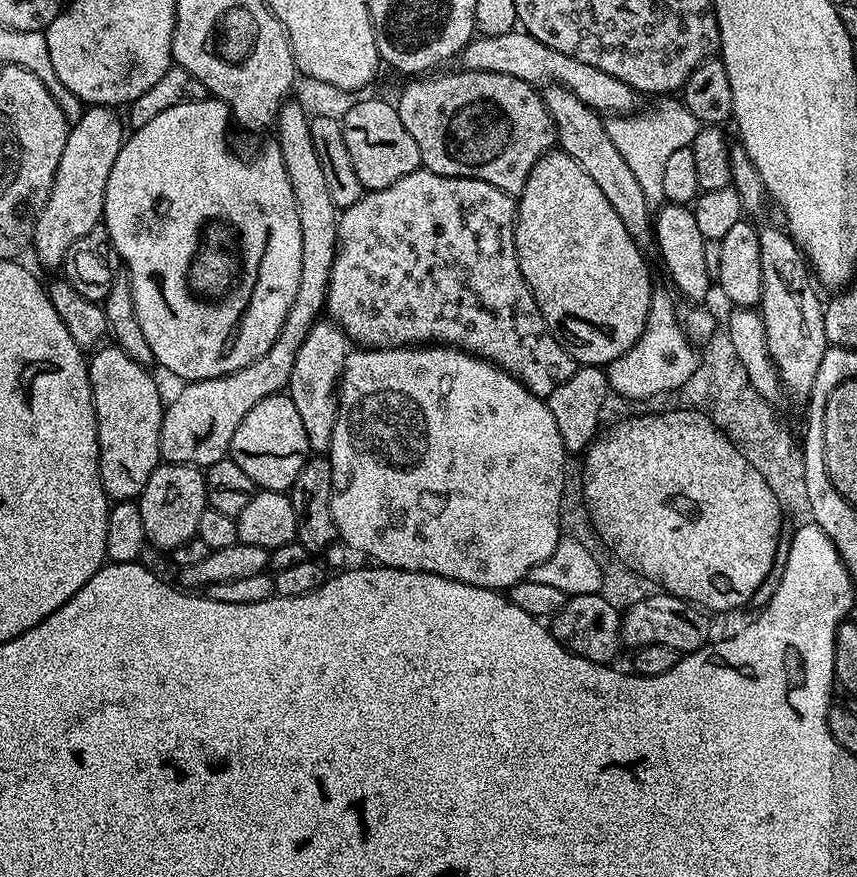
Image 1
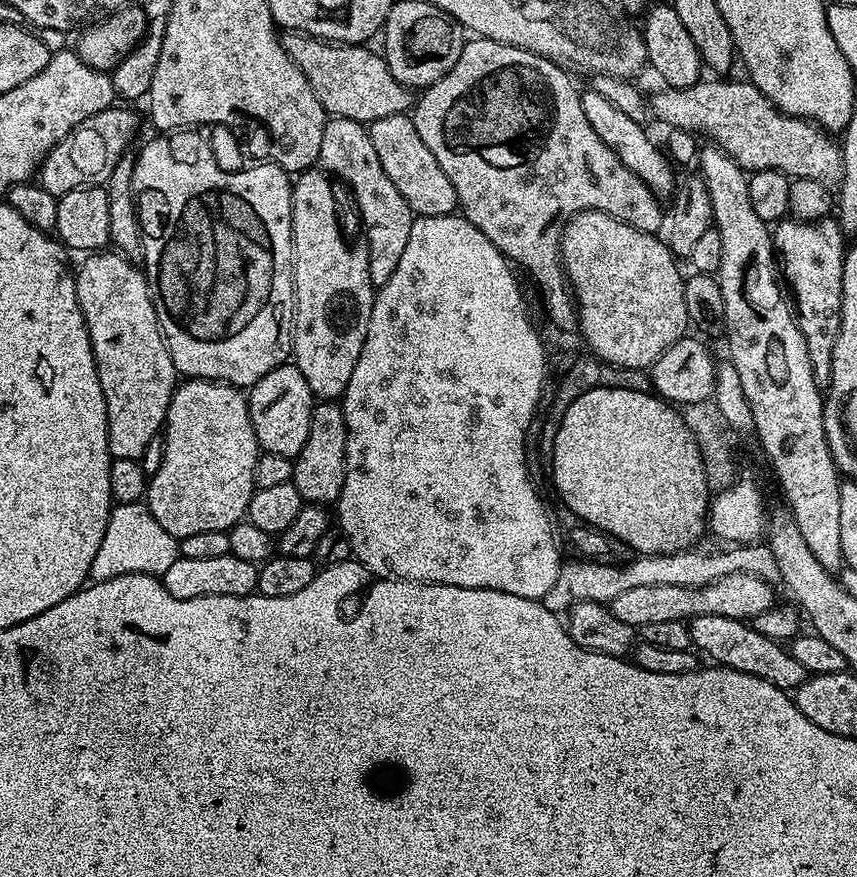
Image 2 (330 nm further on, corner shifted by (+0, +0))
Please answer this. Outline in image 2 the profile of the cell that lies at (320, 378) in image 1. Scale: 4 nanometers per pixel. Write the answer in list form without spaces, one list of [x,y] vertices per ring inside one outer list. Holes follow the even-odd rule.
[[[316,166],[299,173],[292,185],[292,282],[292,356],[296,369],[306,378],[313,397],[336,400],[343,397],[350,374],[358,366],[374,289],[370,280],[364,280],[364,272],[360,272],[360,260],[352,260],[348,248],[340,244],[336,216],[332,216],[330,176]]]

